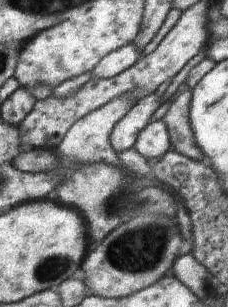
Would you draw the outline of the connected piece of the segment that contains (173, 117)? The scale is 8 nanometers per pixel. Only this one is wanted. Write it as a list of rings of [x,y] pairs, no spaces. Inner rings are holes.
[[[184,84],[183,90],[177,91],[163,116],[162,121],[169,132],[170,142],[174,150],[191,160],[204,162],[205,156],[195,144],[195,136],[191,130],[190,102],[192,90]]]

